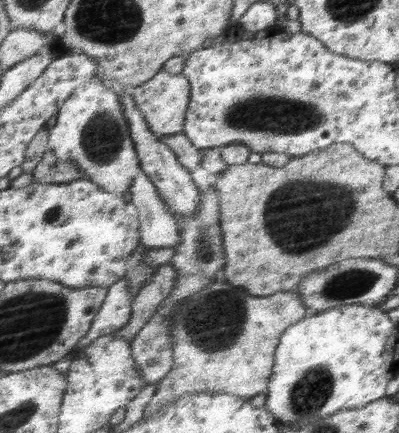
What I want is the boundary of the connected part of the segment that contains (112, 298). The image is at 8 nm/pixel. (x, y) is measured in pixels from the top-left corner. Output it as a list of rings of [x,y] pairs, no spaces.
[[[122,278],[107,288],[107,299],[95,317],[90,332],[82,339],[78,348],[88,346],[99,335],[111,334],[126,326],[131,317],[131,304],[134,298],[128,287],[129,280]]]

